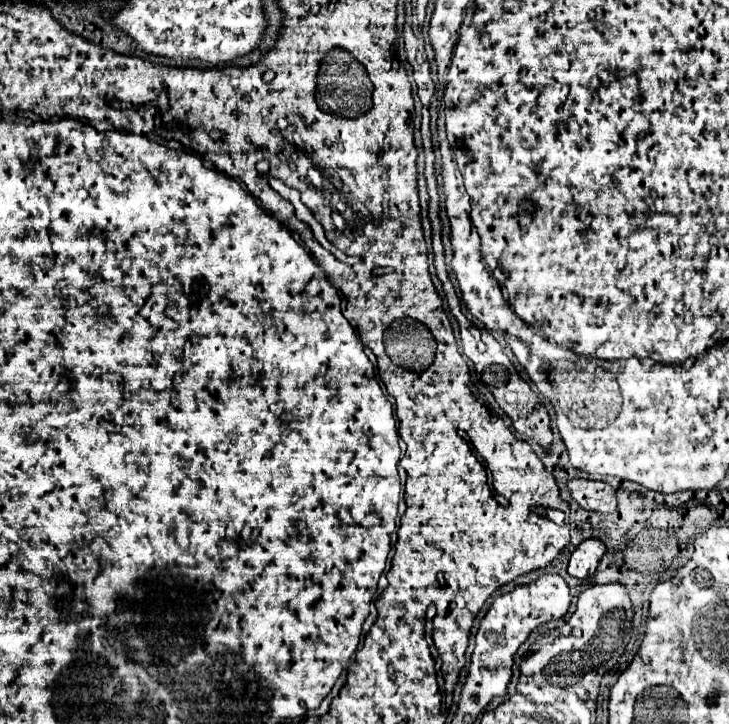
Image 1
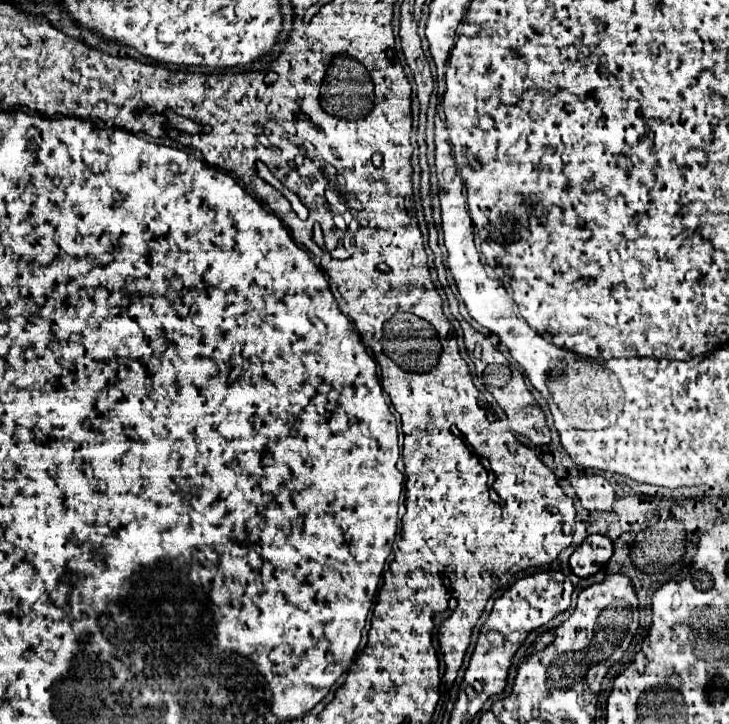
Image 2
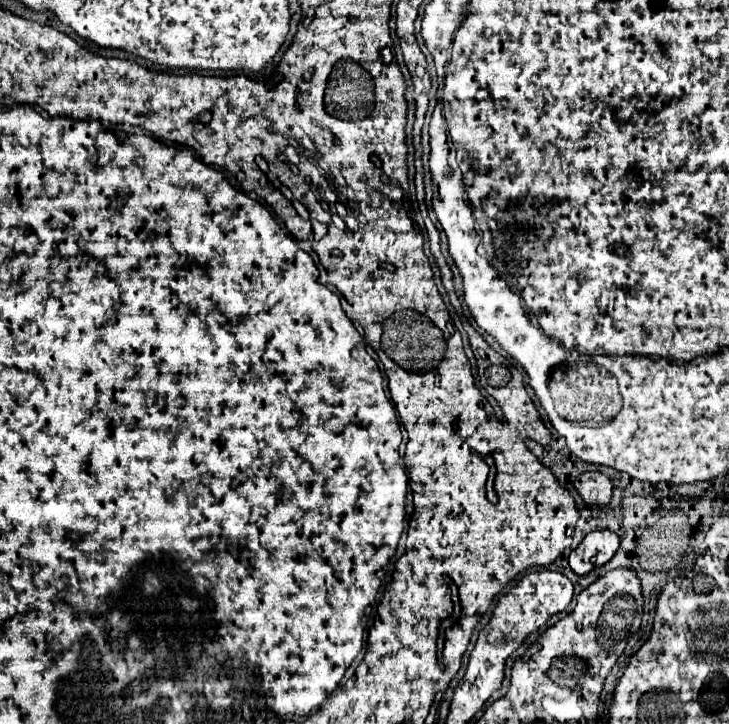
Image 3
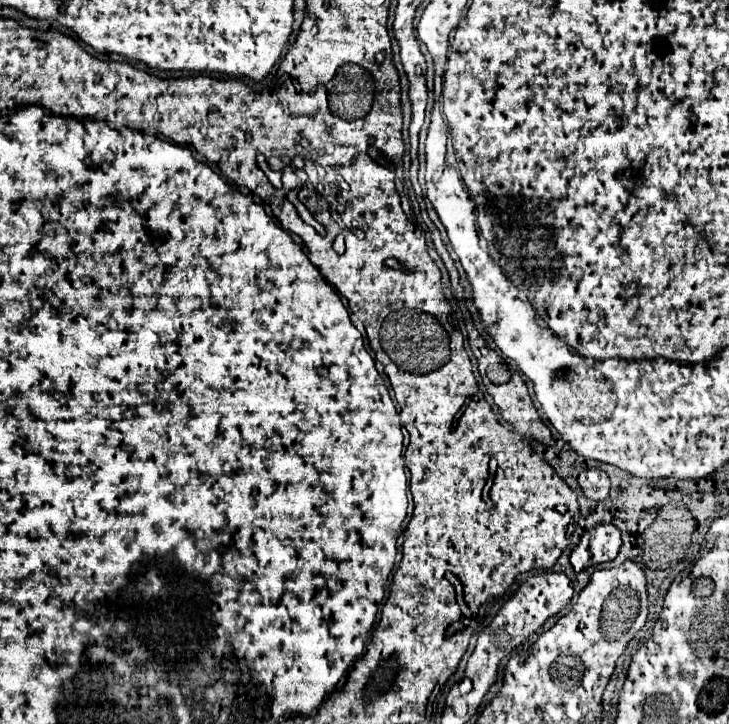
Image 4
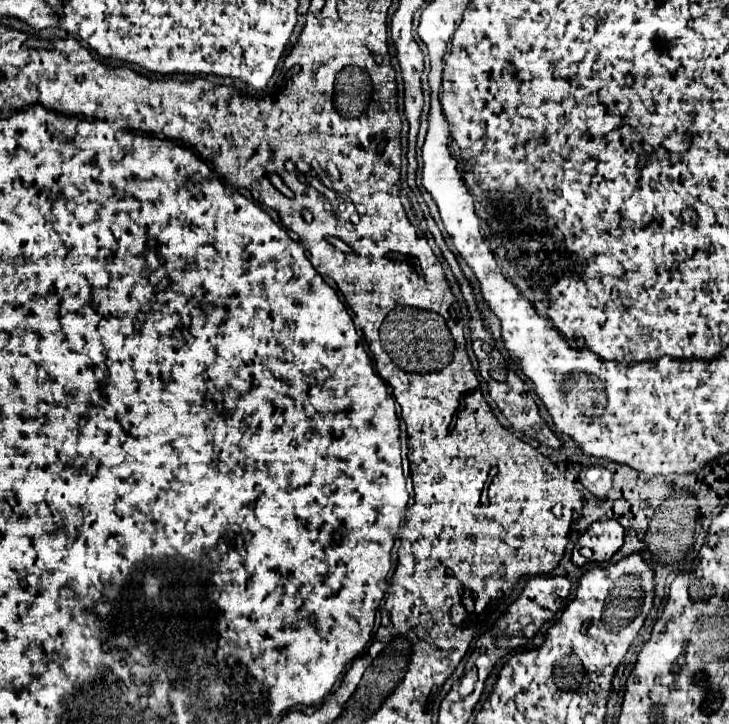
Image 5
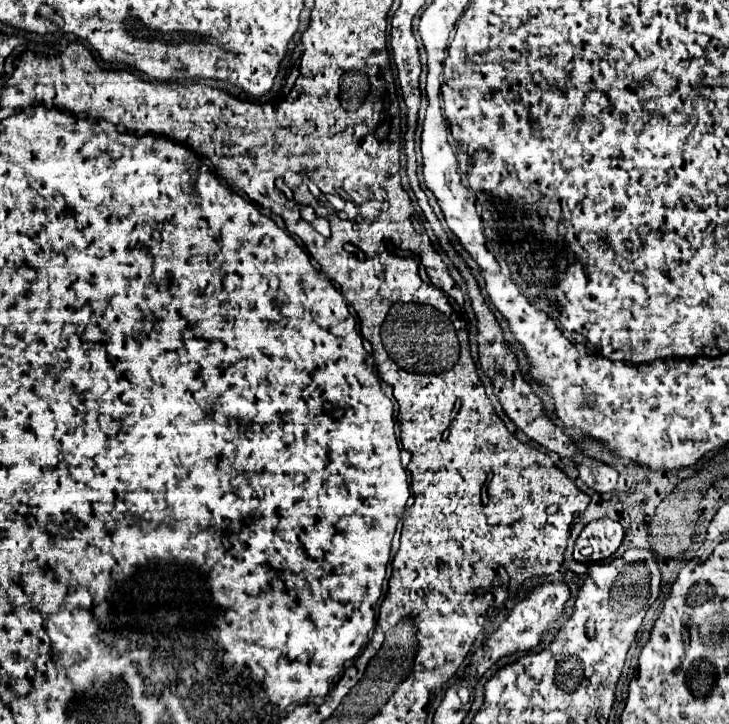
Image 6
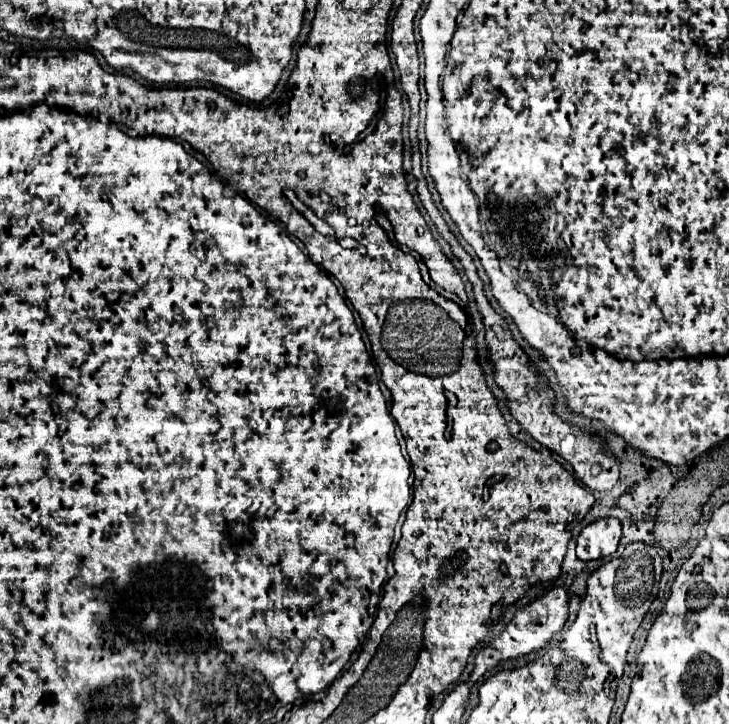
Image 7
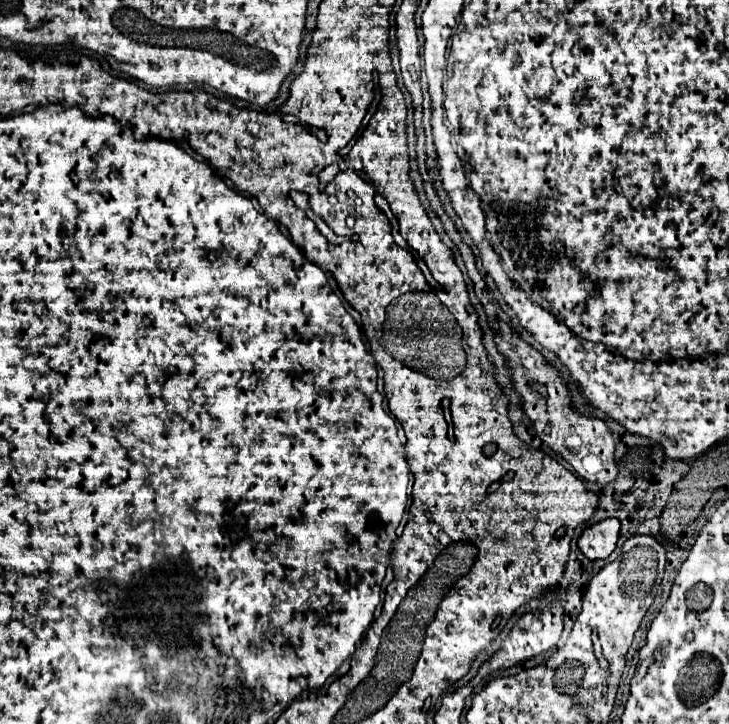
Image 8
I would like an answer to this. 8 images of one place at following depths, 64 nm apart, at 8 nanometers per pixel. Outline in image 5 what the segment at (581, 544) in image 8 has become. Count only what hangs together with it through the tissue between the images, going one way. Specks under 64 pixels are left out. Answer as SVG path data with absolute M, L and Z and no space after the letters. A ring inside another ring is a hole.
M616 520L594 522L576 542L572 562L576 566L608 562L624 542L624 528Z

